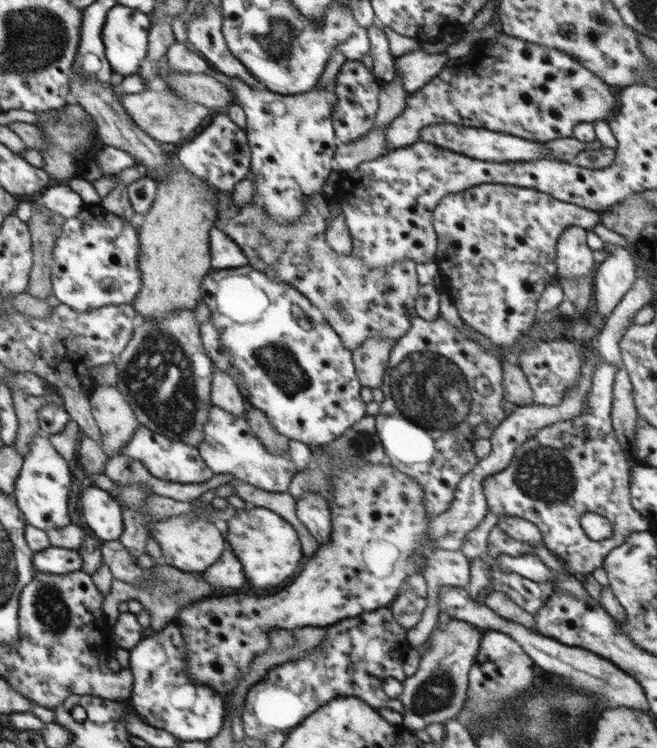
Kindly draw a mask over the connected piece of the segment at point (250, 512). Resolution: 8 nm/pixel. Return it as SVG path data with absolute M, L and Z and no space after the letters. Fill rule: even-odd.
M248 506L238 510L222 527L225 542L232 548L236 558L240 558L246 579L256 590L272 590L286 582L296 572L303 556L302 544L294 528L276 512L262 507Z

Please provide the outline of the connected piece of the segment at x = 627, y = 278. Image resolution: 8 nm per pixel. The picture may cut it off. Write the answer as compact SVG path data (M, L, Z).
M605 243L602 251L606 251L606 258L596 265L592 276L598 318L610 315L638 278L629 247Z

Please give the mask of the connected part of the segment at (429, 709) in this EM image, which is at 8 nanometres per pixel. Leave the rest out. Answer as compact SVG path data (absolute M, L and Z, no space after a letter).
M456 619L450 620L444 628L436 626L430 634L430 648L421 654L418 671L402 681L402 727L412 731L422 730L434 723L445 723L461 712L467 699L470 668L480 650L484 630Z

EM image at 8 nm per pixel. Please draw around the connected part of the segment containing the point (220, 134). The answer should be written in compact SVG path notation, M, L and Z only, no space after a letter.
M220 114L203 125L201 132L183 141L176 152L180 165L194 176L201 177L218 191L232 192L238 182L246 178L252 170L252 149L249 147L248 133L229 114Z

